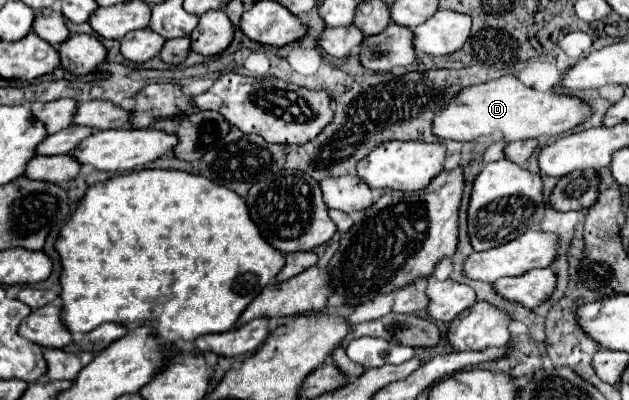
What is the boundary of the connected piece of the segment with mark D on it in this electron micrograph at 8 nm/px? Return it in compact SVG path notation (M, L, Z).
M503 76L485 84L475 84L463 88L451 100L447 100L441 110L435 114L431 130L437 138L471 142L481 136L501 134L505 142L541 138L541 136L559 136L571 128L583 124L591 114L591 108L579 98L559 94L555 90L537 92L521 84L515 76Z

